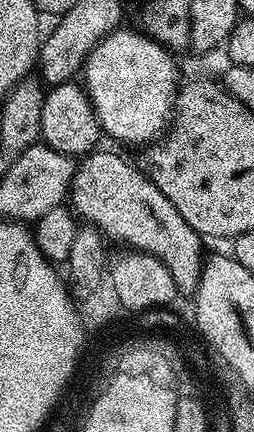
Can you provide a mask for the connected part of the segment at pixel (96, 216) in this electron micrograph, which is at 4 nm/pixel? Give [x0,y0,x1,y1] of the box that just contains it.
[69,151,205,295]

